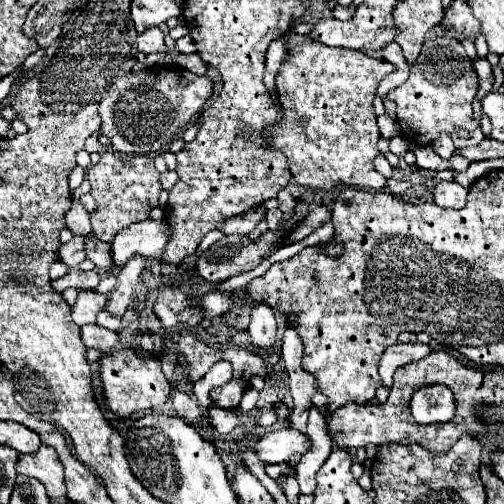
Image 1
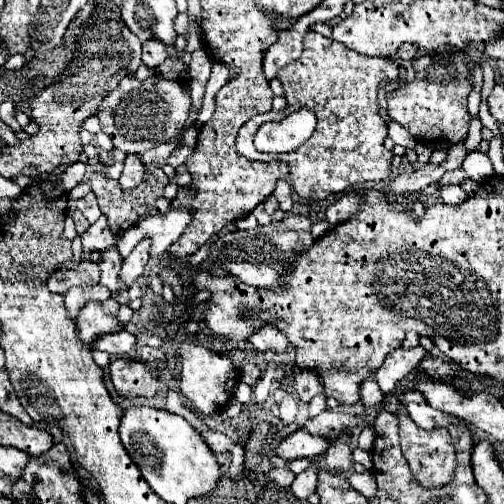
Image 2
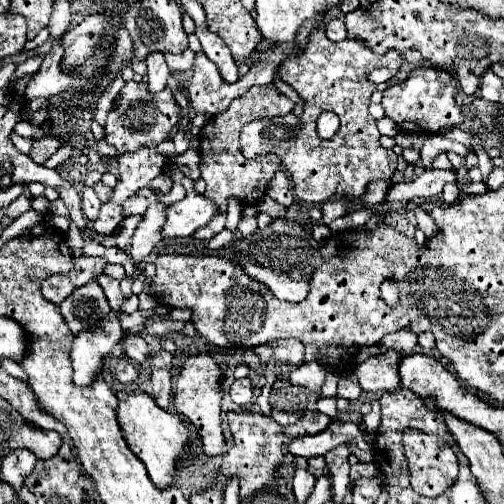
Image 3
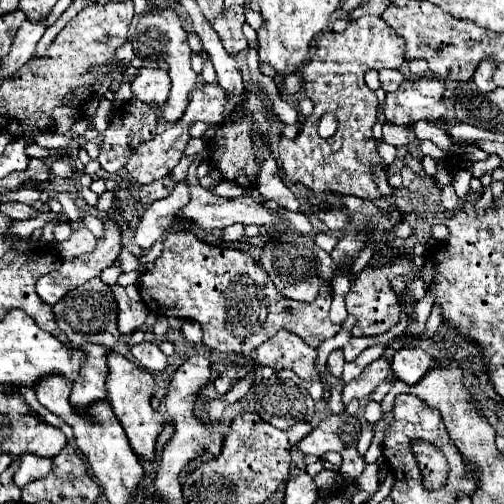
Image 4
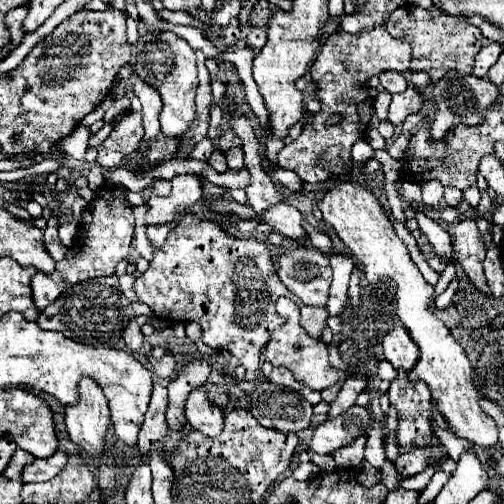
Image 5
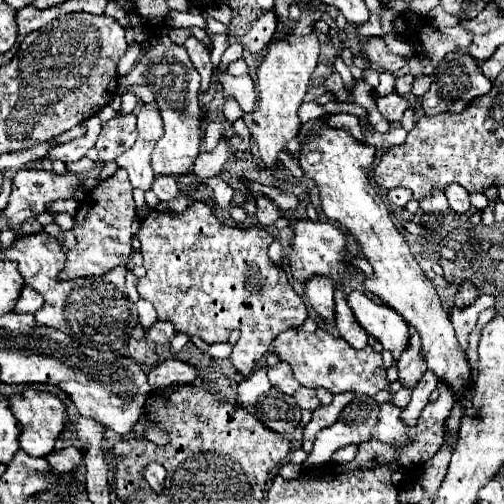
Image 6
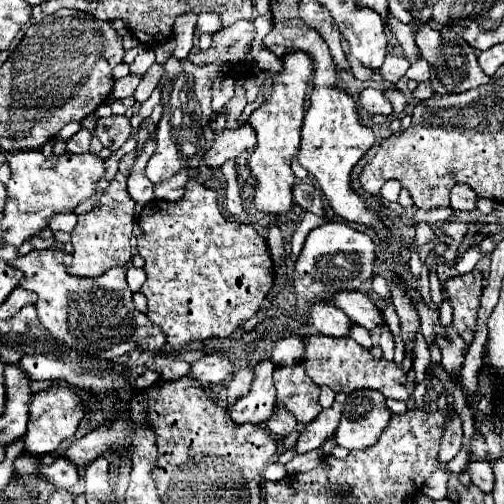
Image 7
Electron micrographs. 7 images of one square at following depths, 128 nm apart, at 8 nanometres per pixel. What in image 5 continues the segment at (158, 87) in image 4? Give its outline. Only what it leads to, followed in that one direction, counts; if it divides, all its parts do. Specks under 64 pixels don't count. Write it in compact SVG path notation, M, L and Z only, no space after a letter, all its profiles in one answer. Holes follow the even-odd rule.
M136 80L132 90L138 96L138 100L142 102L142 118L144 118L142 124L144 124L144 130L146 130L144 140L142 140L142 148L146 148L160 134L158 116L160 116L160 110L162 110L162 98L160 98L160 92L144 80Z

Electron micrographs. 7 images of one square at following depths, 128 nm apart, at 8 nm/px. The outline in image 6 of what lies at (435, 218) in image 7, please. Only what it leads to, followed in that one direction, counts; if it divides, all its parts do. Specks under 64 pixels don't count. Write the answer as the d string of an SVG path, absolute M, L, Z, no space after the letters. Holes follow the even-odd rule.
M434 190L432 196L426 196L426 198L420 200L420 208L422 208L426 214L446 214L446 204L444 204L442 200L446 200L444 192Z

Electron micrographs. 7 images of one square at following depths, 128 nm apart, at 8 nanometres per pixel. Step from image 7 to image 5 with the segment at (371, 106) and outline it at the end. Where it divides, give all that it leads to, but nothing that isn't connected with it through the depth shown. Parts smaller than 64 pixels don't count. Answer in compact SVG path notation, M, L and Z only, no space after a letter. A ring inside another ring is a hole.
M408 86L402 94L394 94L392 96L392 104L388 108L388 120L394 124L394 126L402 126L406 116L410 114L416 114L422 110L422 92L418 88L412 88Z

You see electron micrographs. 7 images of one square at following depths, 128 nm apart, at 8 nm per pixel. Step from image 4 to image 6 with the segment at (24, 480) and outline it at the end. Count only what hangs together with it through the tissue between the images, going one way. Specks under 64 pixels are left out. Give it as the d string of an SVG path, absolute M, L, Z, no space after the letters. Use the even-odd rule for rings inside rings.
M68 446L68 448L60 450L60 452L48 454L46 460L50 464L48 472L52 472L52 474L58 476L58 474L74 472L80 466L80 462L82 462L82 452L78 448L74 448L74 446Z

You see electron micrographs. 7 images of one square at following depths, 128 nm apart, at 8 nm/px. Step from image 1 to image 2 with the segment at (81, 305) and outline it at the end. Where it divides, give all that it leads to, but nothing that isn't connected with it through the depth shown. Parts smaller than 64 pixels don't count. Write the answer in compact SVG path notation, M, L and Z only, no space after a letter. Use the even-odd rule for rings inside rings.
M108 298L104 302L86 302L82 306L76 320L78 320L78 334L84 346L92 348L92 340L96 340L96 336L122 330L116 320L118 306L120 304L114 298Z

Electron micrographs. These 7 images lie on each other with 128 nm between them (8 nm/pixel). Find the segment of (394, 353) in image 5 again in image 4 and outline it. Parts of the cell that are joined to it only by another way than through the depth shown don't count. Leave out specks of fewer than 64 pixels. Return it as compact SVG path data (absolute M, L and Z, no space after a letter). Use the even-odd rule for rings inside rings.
M402 348L392 358L394 376L408 386L418 384L428 374L428 370L432 370L434 366L436 366L434 358L428 356L420 348L418 350L416 348Z

